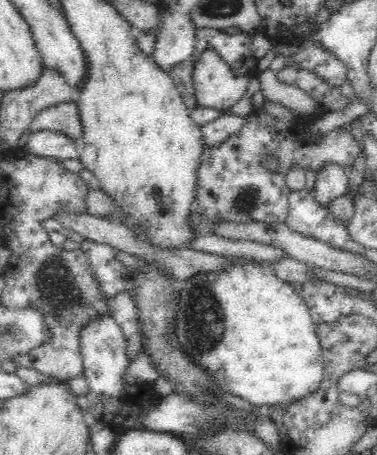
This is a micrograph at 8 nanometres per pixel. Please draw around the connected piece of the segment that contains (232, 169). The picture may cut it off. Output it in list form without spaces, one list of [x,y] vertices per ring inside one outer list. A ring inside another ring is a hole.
[[[263,107],[254,108],[246,118],[246,124],[237,133],[234,132],[218,146],[204,146],[200,166],[197,170],[198,188],[195,192],[194,212],[198,213],[200,219],[206,219],[206,223],[209,223],[210,219],[222,219],[222,221],[234,223],[284,222],[289,211],[288,195],[292,191],[286,186],[285,178],[287,170],[294,165],[300,165],[304,171],[305,168],[309,168],[317,173],[322,165],[334,163],[334,165],[344,167],[344,171],[349,176],[352,168],[351,164],[360,152],[360,147],[354,140],[354,135],[350,133],[349,126],[333,129],[326,135],[314,135],[308,134],[306,128],[314,122],[316,115],[298,114],[293,119],[285,122],[274,119],[274,117],[264,112]],[[268,152],[277,154],[275,158],[279,160],[279,167],[273,173],[260,165],[262,156]]]

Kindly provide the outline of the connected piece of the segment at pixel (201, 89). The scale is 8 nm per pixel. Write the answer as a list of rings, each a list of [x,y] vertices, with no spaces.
[[[213,48],[200,54],[192,78],[197,104],[222,112],[246,94],[250,79],[234,72]]]

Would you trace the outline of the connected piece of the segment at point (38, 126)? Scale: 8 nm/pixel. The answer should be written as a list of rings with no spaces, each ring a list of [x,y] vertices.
[[[76,100],[64,102],[58,105],[42,108],[34,120],[30,122],[29,130],[56,131],[72,138],[76,146],[83,146],[83,128],[81,125],[79,110]]]

